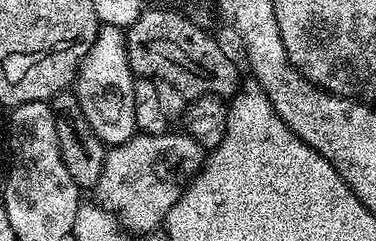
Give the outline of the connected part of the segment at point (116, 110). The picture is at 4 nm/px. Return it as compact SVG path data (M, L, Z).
M104 26L96 36L96 43L81 62L74 83L74 93L86 120L94 132L111 148L126 144L138 133L134 120L134 84L136 78L130 68L128 44L123 29Z

